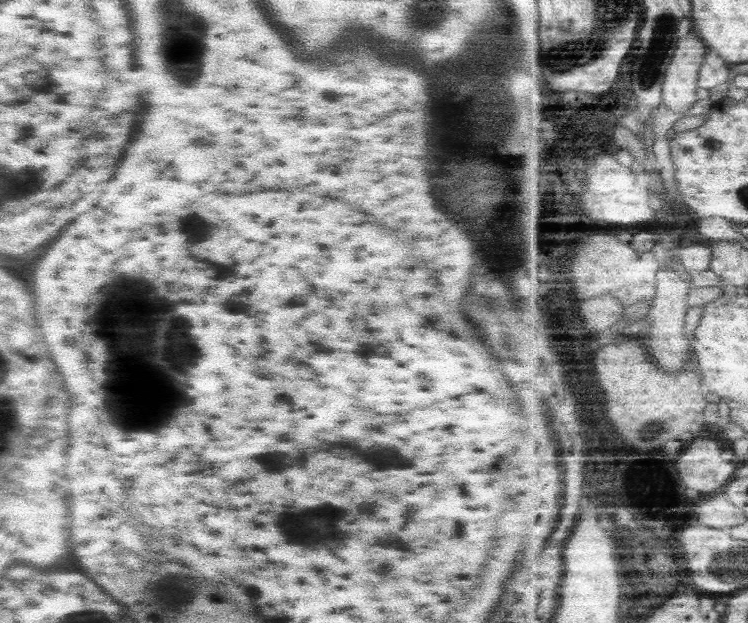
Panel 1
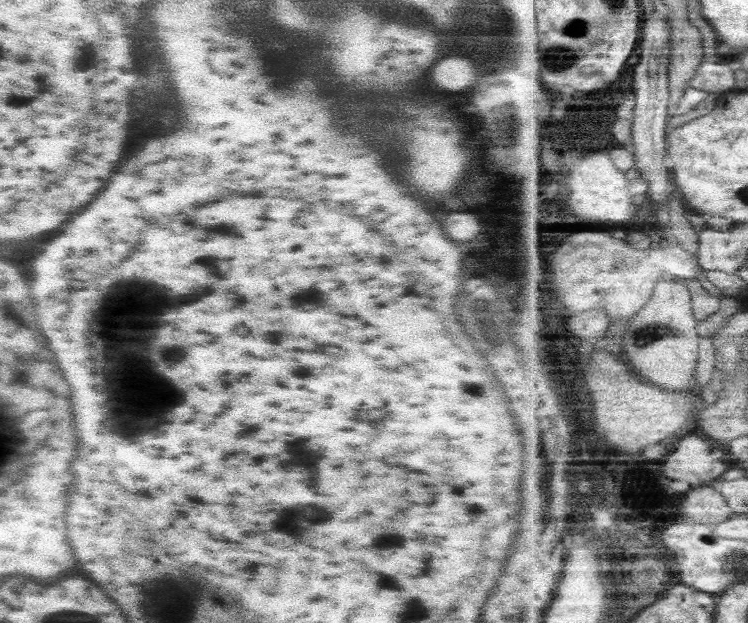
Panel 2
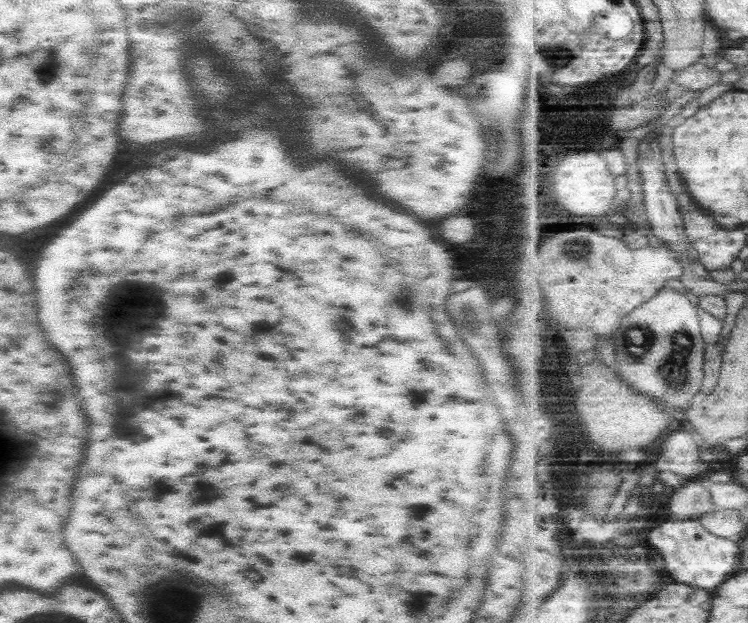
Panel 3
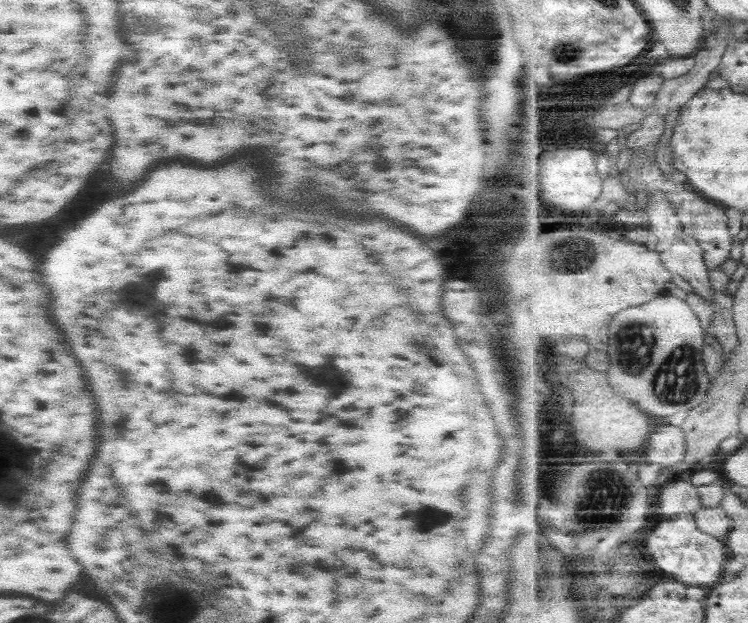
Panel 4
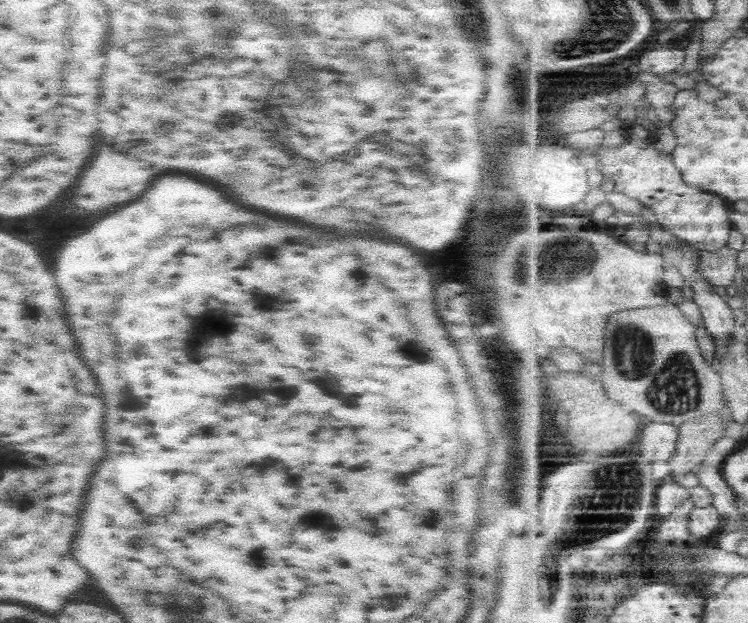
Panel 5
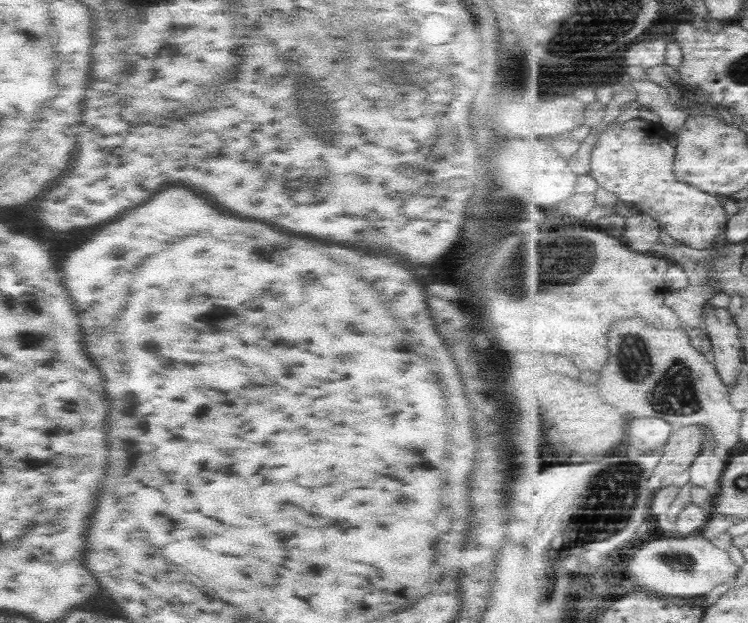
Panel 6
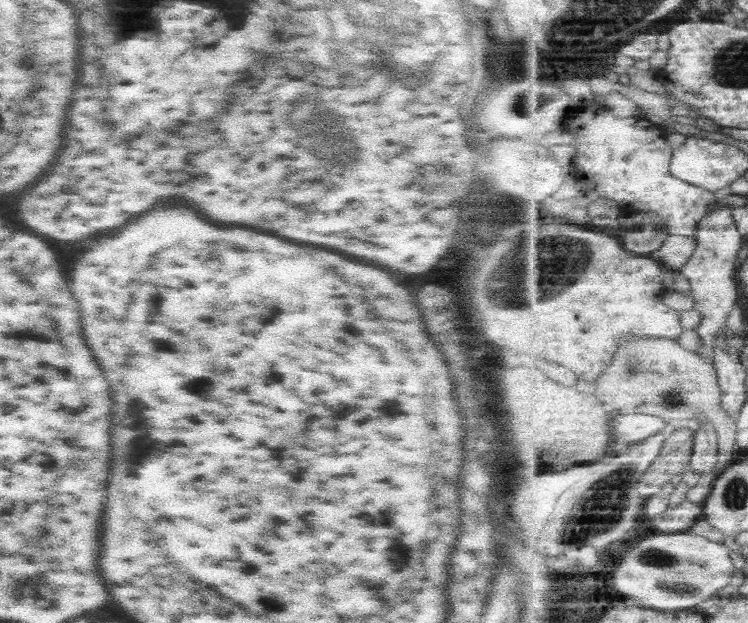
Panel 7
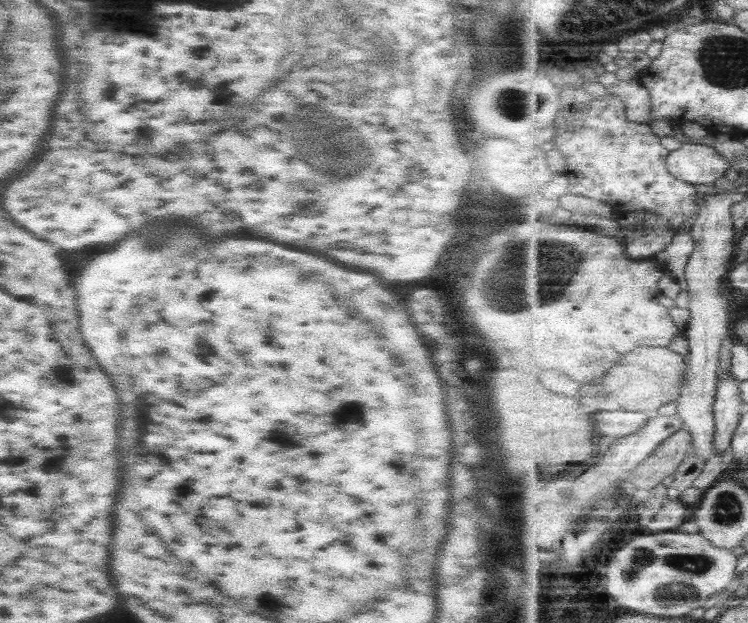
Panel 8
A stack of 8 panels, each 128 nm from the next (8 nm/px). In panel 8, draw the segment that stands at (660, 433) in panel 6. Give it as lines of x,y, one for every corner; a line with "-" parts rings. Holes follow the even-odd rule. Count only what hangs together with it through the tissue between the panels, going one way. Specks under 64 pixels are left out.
617,410
617,412
599,412
597,416
593,416
593,422
601,436
623,438
637,432
637,428
647,422
647,416
639,412

